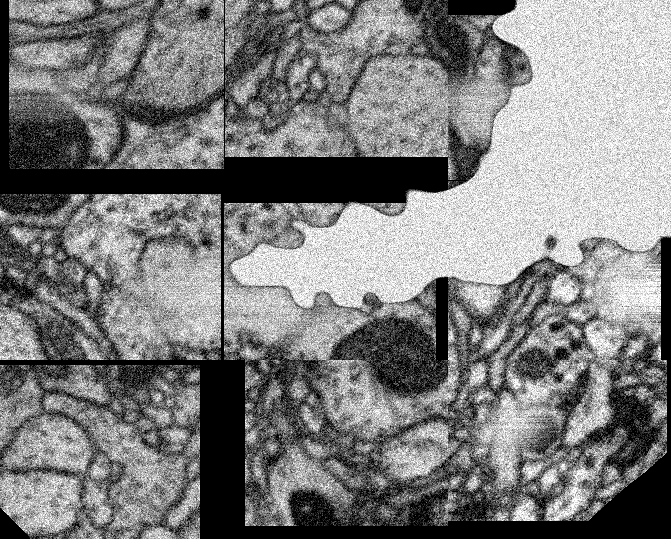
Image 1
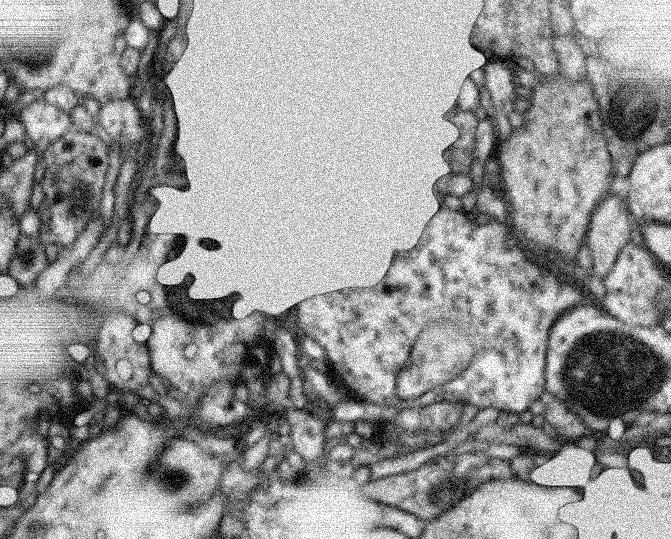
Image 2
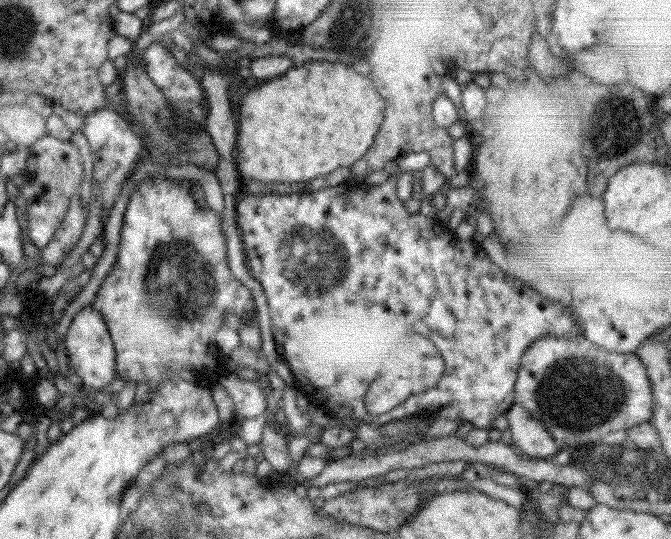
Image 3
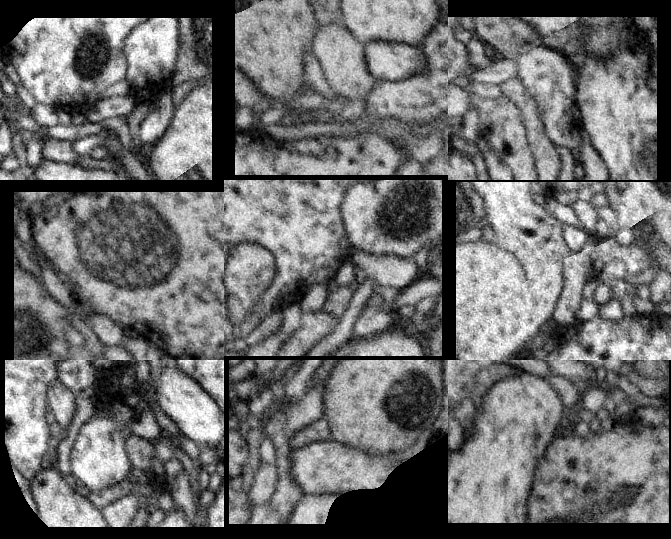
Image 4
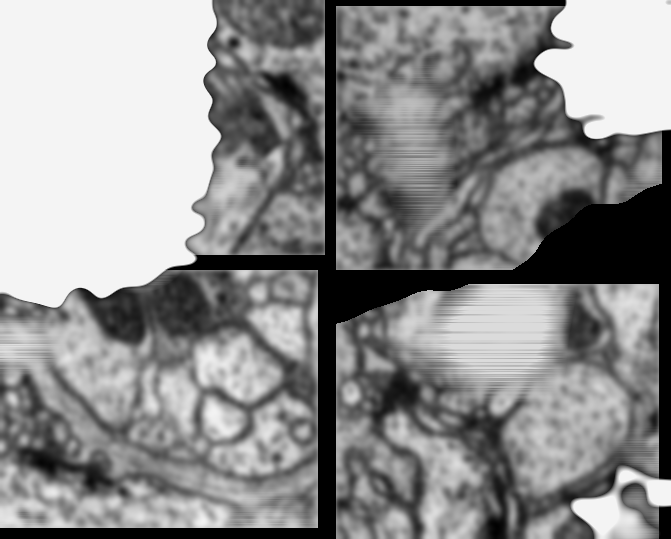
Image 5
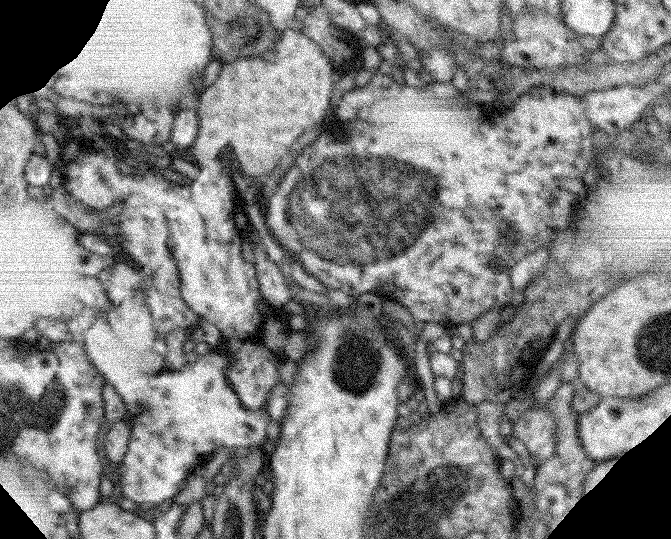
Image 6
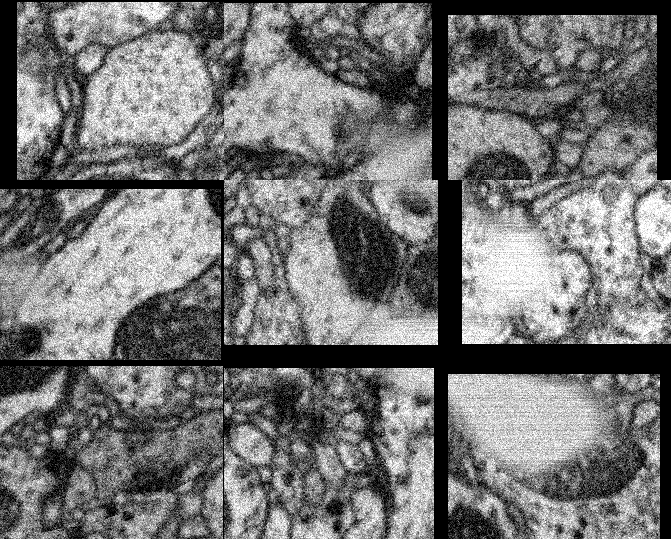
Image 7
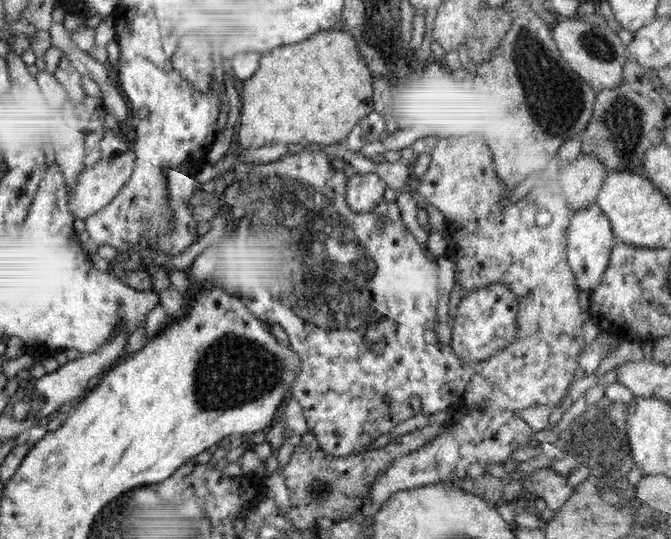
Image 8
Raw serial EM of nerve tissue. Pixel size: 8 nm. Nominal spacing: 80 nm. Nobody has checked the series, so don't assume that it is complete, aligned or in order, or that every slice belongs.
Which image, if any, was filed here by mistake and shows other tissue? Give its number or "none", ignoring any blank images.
none

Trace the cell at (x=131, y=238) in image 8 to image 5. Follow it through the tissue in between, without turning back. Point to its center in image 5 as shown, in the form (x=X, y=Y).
(x=395, y=530)

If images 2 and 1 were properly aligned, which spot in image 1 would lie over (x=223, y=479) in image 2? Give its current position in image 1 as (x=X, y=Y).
(x=272, y=476)

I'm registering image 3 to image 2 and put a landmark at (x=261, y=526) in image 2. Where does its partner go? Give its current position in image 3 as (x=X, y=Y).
(x=228, y=536)

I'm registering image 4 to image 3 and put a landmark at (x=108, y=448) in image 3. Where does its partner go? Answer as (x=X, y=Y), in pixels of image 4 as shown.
(x=480, y=481)

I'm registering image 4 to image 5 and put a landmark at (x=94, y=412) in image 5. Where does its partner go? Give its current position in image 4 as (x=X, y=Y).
(x=256, y=77)

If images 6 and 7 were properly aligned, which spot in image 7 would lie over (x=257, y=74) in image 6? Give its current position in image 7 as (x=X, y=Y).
(x=186, y=60)

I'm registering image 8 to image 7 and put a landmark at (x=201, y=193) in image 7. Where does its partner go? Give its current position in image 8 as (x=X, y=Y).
(x=184, y=385)

